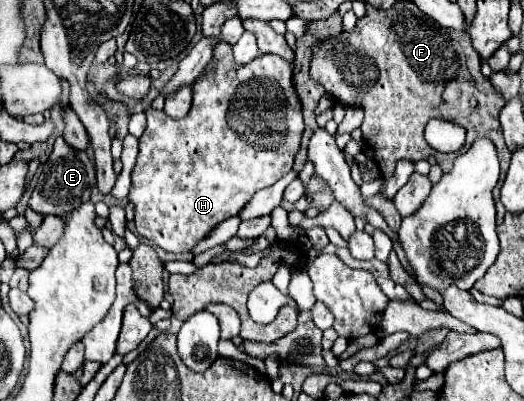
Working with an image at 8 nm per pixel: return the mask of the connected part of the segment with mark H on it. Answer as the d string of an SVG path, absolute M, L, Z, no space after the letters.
M217 46L217 68L211 76L195 82L193 104L185 118L173 120L165 112L149 108L147 128L139 138L139 156L133 168L129 202L135 204L137 234L167 252L189 252L219 222L237 216L259 192L281 180L293 168L293 158L303 136L301 102L291 86L293 62L263 54L253 62L231 70L231 48Z

